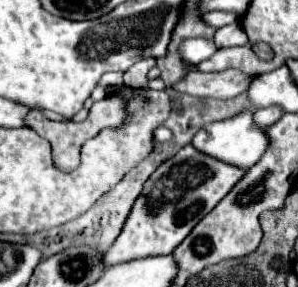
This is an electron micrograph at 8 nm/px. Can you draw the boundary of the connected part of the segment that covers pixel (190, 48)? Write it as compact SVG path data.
M203 38L187 39L179 48L182 59L194 65L210 58L216 51L214 41Z

